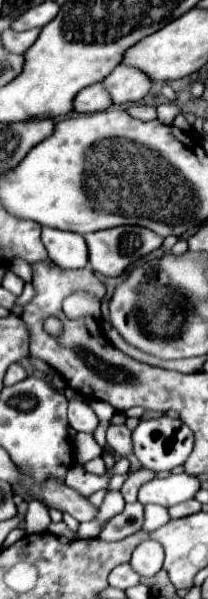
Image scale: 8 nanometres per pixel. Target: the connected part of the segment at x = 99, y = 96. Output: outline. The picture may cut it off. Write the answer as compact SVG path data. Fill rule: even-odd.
M102 83L82 89L74 99L76 113L96 113L96 111L108 109L110 105L112 105L112 101L108 101L108 93L104 93Z

